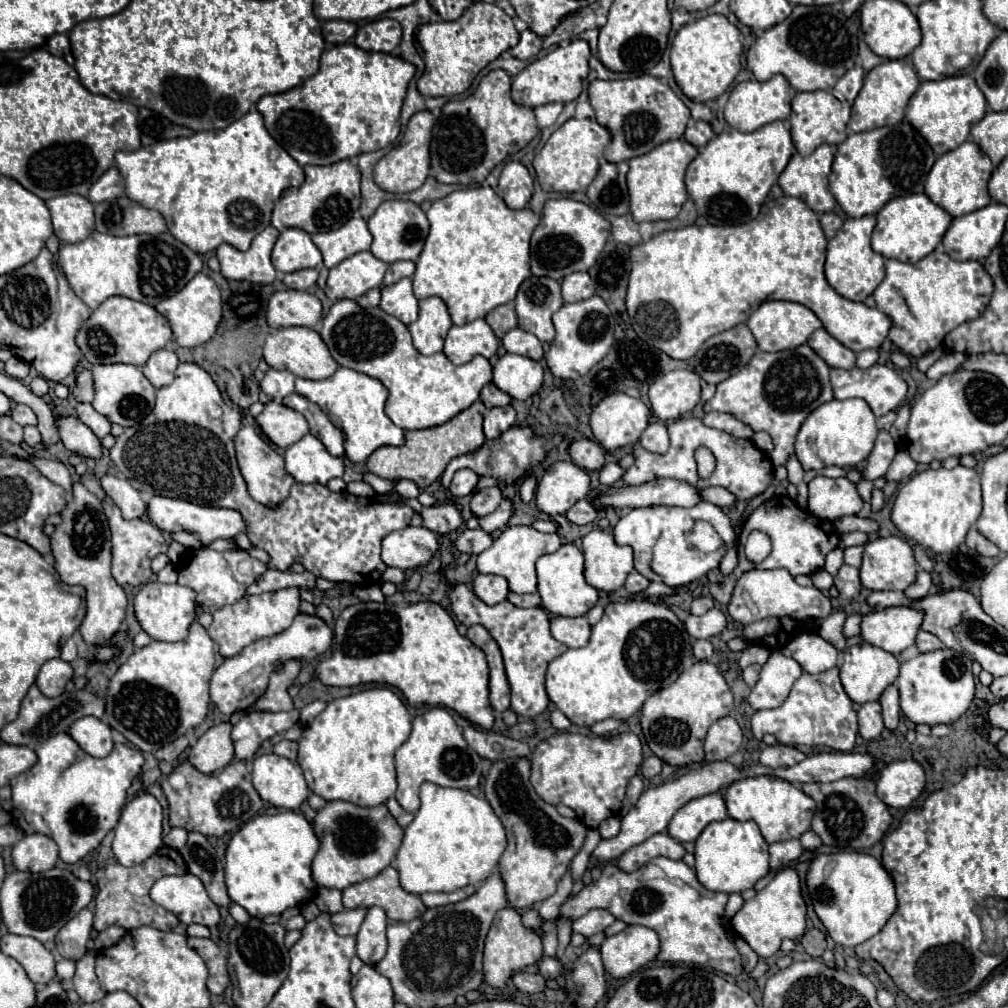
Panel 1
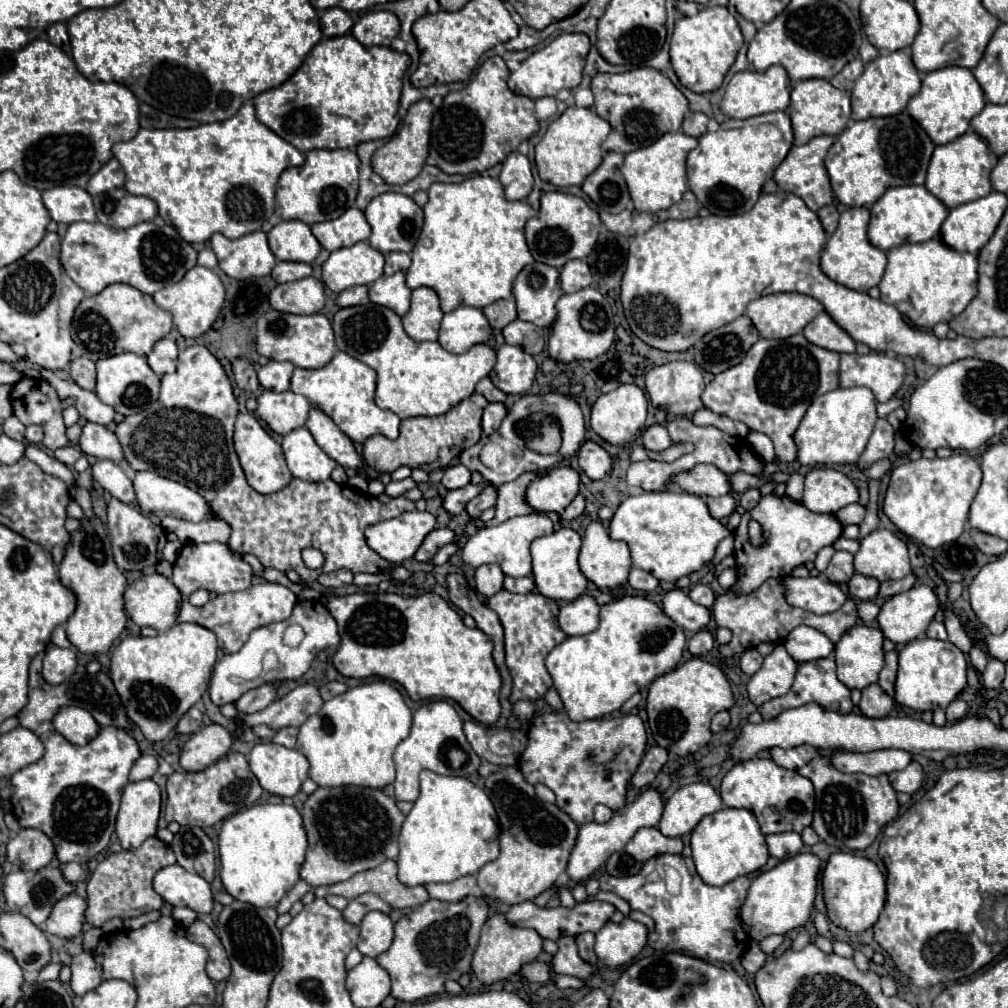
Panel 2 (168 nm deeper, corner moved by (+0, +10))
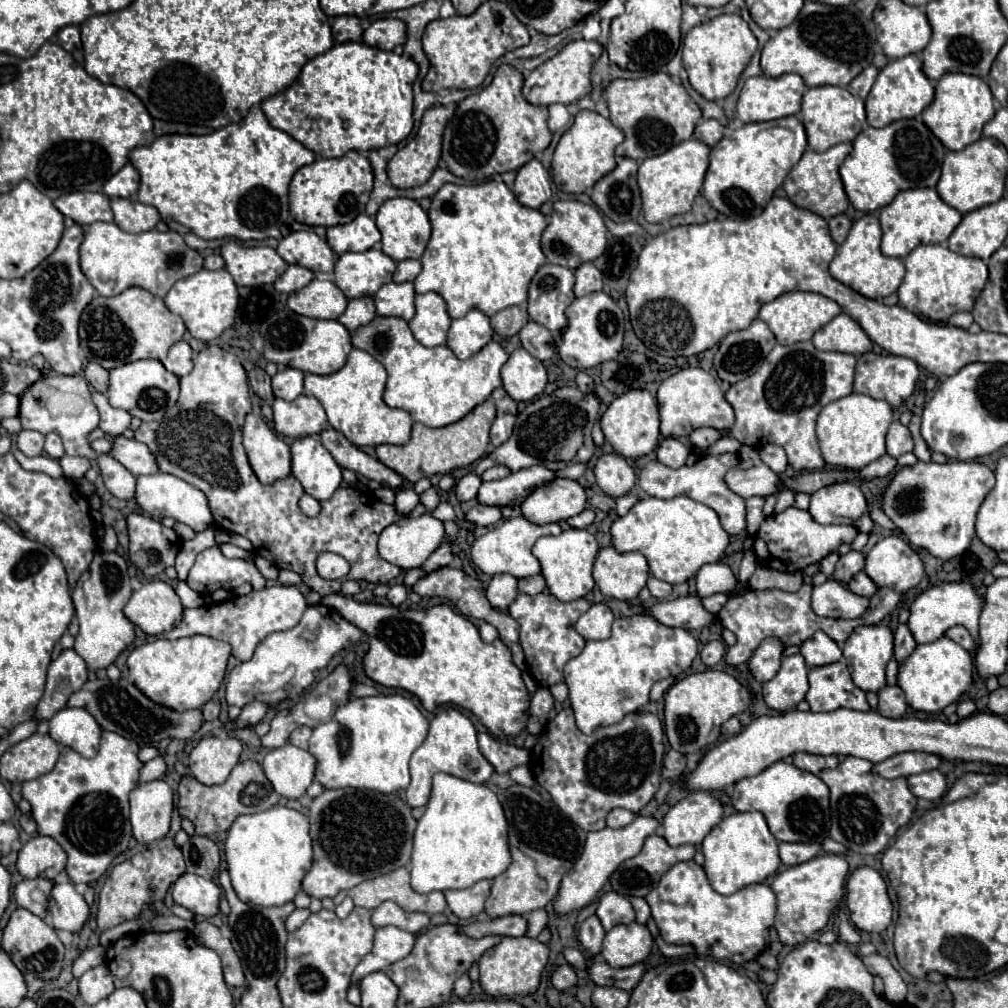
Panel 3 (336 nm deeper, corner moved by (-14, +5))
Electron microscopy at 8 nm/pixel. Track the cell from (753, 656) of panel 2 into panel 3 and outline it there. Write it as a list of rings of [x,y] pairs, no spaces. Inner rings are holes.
[[[777,637],[763,639],[761,645],[755,649],[753,657],[749,659],[751,675],[761,683],[773,679],[775,673],[779,671],[779,667],[781,667],[781,659],[783,659],[785,647],[787,645]]]

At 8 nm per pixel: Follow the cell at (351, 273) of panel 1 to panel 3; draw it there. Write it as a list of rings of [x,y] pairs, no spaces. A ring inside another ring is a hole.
[[[381,249],[343,253],[335,265],[335,285],[347,299],[373,297],[381,285],[391,281],[395,265]]]

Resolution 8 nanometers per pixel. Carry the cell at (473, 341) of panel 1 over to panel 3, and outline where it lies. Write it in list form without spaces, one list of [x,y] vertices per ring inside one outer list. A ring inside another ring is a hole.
[[[479,309],[469,311],[465,317],[453,319],[447,333],[447,347],[459,357],[469,359],[481,347],[485,347],[493,337],[489,317]]]

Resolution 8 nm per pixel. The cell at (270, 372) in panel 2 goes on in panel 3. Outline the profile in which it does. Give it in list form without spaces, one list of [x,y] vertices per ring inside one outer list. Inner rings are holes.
[[[287,367],[273,377],[273,393],[285,401],[293,401],[303,393],[303,371]]]

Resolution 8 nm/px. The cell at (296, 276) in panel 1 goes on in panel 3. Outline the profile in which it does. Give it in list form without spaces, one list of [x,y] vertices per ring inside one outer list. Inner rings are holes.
[[[289,265],[287,271],[273,283],[273,287],[281,293],[293,293],[305,287],[313,279],[313,273],[301,265]]]

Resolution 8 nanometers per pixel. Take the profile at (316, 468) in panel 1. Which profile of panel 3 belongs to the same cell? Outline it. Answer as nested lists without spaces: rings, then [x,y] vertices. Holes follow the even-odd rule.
[[[315,437],[295,439],[291,445],[291,475],[299,479],[305,493],[327,501],[341,485],[341,467]]]

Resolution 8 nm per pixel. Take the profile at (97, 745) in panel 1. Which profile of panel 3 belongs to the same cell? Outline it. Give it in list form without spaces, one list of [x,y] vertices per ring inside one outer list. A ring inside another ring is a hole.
[[[63,707],[49,719],[49,737],[81,755],[91,757],[99,747],[101,727],[87,711]]]

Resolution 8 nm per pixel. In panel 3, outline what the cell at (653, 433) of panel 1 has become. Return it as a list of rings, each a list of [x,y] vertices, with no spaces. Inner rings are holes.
[[[663,439],[657,449],[657,459],[667,467],[683,467],[689,457],[689,447],[683,445],[679,439]]]

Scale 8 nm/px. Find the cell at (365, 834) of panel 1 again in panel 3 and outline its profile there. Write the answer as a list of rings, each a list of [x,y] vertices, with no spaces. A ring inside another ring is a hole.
[[[331,789],[323,791],[313,799],[309,807],[309,823],[311,823],[311,841],[313,841],[313,867],[301,881],[301,889],[309,897],[325,899],[335,897],[339,891],[351,889],[375,875],[389,873],[399,867],[407,867],[411,859],[411,843],[417,821],[411,815],[411,807],[395,793],[385,795],[377,791],[359,791],[359,789]]]

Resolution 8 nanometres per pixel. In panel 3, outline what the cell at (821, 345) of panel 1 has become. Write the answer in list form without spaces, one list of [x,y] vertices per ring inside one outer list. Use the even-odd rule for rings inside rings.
[[[847,313],[837,315],[831,323],[821,327],[813,335],[813,345],[819,351],[839,351],[839,353],[851,353],[857,357],[863,353],[869,353],[873,347],[871,339],[861,329],[861,325]]]

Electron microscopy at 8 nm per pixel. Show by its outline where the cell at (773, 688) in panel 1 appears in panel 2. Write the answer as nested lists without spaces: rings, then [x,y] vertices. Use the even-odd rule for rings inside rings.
[[[775,644],[773,652],[765,656],[763,666],[751,676],[747,684],[749,700],[755,706],[771,698],[785,696],[791,690],[791,684],[797,674],[797,662],[787,654],[783,644]]]

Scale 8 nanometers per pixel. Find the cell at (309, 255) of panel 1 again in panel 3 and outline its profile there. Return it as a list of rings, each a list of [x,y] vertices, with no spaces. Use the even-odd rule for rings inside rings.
[[[295,231],[283,237],[277,253],[287,263],[297,263],[313,273],[331,273],[335,265],[335,253],[315,231]]]

